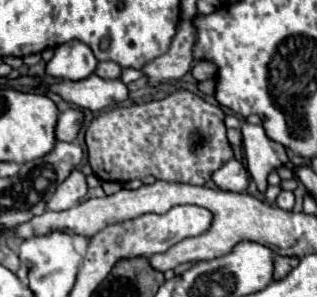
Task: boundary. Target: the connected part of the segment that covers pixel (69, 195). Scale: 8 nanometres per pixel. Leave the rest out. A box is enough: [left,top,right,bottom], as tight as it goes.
[47,171,87,211]

